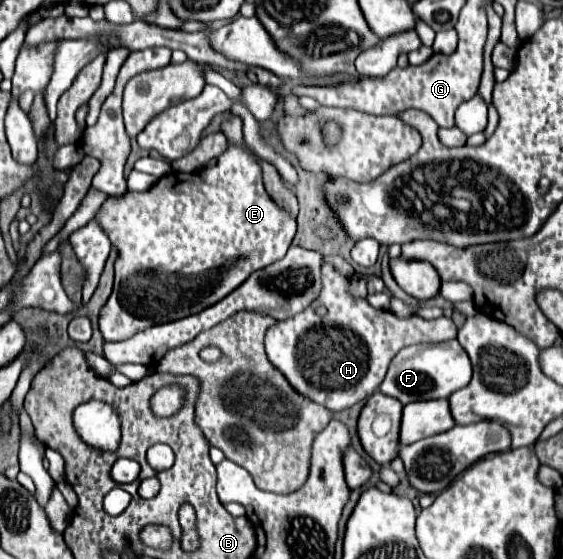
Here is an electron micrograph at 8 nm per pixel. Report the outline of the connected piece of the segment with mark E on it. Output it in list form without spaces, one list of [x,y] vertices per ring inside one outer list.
[[[228,119],[222,125],[222,133],[230,139],[230,147],[218,157],[216,165],[192,173],[168,173],[144,193],[130,191],[120,199],[108,199],[96,213],[102,229],[118,249],[114,291],[98,319],[106,341],[124,341],[146,327],[200,313],[232,293],[254,271],[286,255],[297,222],[266,195],[258,161],[240,145],[240,119]]]

